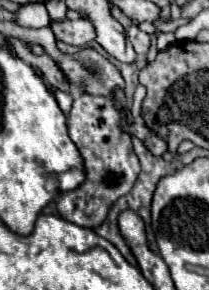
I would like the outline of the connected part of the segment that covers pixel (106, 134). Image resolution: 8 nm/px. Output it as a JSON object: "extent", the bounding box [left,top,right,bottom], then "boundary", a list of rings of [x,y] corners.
{"extent":[57,94,139,228],"boundary":[[[87,94],[75,96],[67,126],[69,126],[69,136],[83,158],[85,182],[75,190],[61,192],[57,198],[57,210],[61,218],[77,226],[97,228],[107,218],[111,204],[123,194],[127,194],[127,190],[131,190],[131,186],[135,184],[135,178],[139,174],[139,160],[135,158],[131,136],[119,130],[121,116],[123,114],[115,110],[115,102],[111,98],[87,96]]]}

